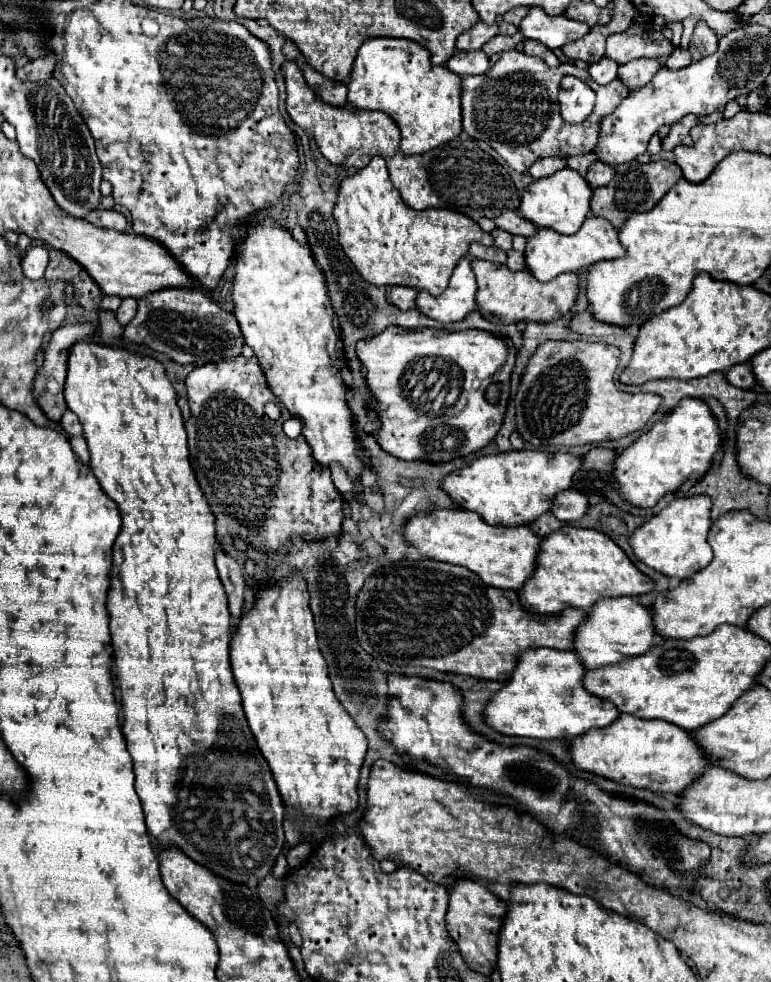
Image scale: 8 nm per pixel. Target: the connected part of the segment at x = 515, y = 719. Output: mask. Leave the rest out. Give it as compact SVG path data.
M541 647L541 651L519 651L517 665L513 669L511 679L489 699L483 717L485 723L501 735L511 737L531 737L531 739L575 739L593 727L607 727L619 717L617 707L613 703L601 703L601 699L593 699L589 691L581 689L581 675L587 669L581 667L577 655L573 651L553 651Z

